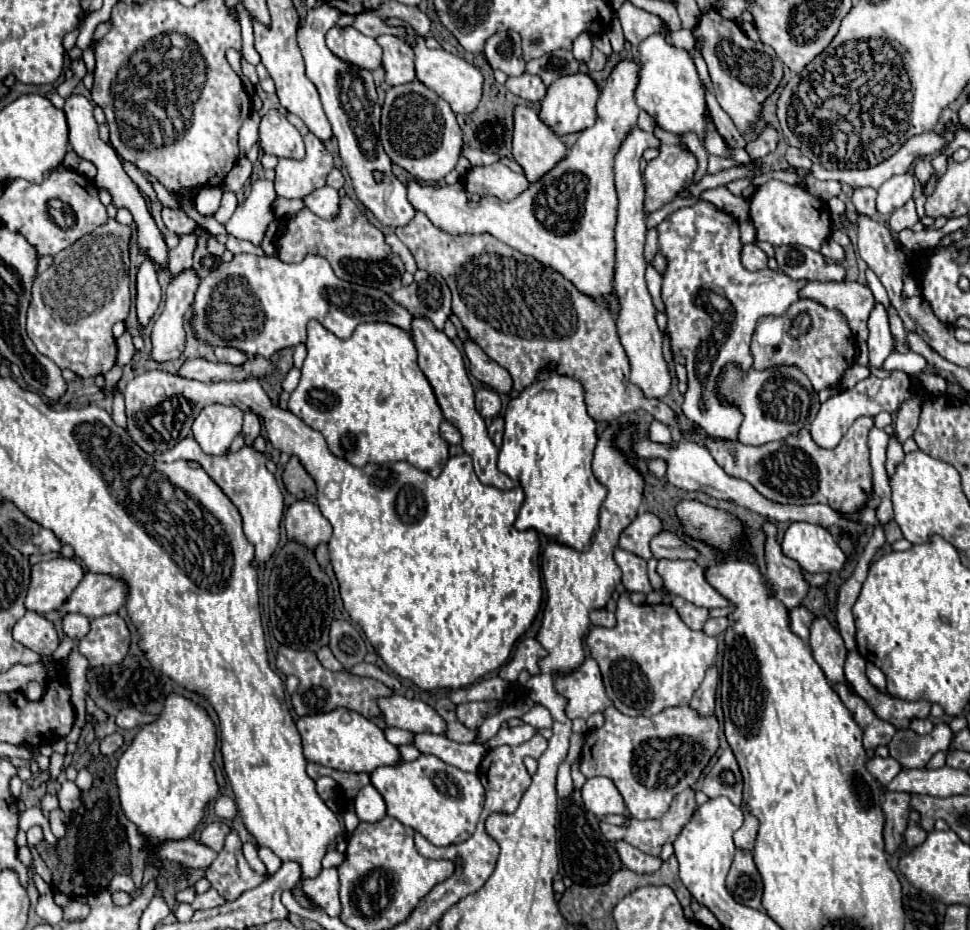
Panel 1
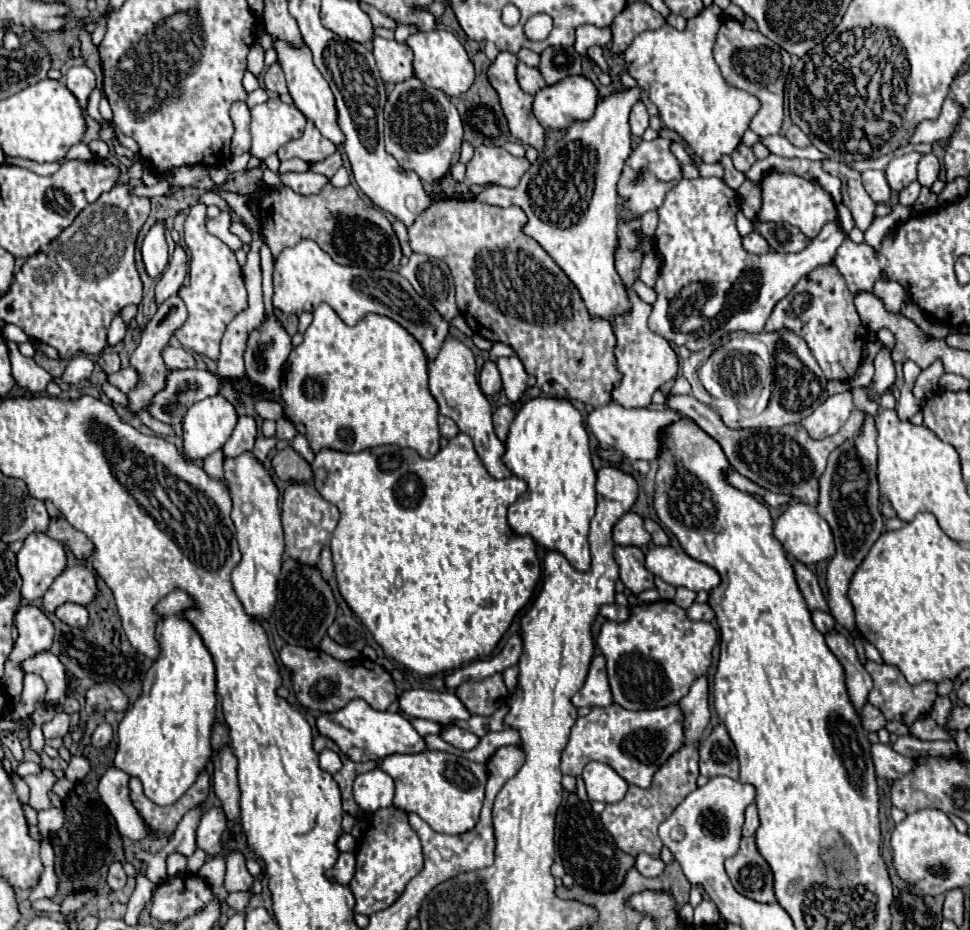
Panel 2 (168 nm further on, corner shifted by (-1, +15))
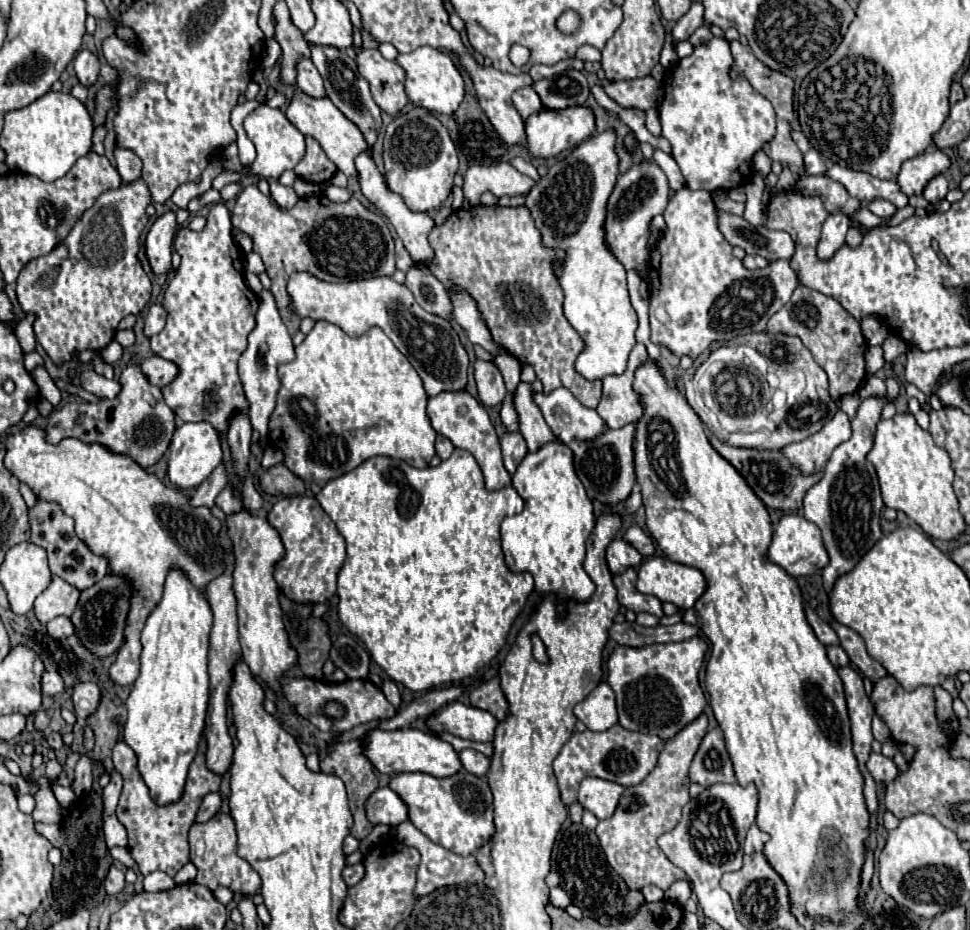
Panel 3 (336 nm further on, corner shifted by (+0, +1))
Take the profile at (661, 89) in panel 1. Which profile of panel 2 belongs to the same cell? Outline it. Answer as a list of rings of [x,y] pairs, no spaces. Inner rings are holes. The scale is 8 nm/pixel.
[[[712,4],[690,18],[682,32],[674,30],[670,24],[658,30],[646,30],[638,34],[624,52],[628,74],[658,106],[664,126],[678,132],[706,164],[714,164],[720,156],[732,154],[760,106],[754,96],[732,88],[720,76],[712,58],[720,22],[722,10]]]

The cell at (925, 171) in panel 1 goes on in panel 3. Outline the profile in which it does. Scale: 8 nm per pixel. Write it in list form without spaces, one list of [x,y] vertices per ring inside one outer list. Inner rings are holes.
[[[935,176],[935,178],[927,184],[923,196],[925,196],[927,202],[935,204],[935,202],[939,202],[939,200],[945,200],[947,190],[949,190],[949,188],[947,188],[947,178],[945,178],[945,176]]]

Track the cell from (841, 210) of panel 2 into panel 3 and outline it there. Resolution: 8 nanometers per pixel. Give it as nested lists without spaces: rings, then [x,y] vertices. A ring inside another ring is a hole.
[[[909,204],[904,208],[898,209],[895,215],[885,224],[885,226],[896,226],[905,219],[912,217],[915,214],[915,209]]]

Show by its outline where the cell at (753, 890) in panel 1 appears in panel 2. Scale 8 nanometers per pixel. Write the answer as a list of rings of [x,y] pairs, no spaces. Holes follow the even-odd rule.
[[[752,836],[742,838],[740,850],[726,860],[726,872],[740,894],[756,902],[776,902],[772,892],[770,866],[756,850]]]

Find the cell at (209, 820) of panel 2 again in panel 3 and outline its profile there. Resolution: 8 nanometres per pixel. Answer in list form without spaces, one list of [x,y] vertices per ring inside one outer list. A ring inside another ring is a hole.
[[[219,812],[209,822],[197,822],[189,830],[189,846],[191,846],[191,862],[197,868],[197,884],[203,884],[211,890],[225,886],[233,894],[241,894],[245,898],[251,898],[261,888],[259,874],[237,856],[237,834],[235,834],[235,822],[229,814]]]

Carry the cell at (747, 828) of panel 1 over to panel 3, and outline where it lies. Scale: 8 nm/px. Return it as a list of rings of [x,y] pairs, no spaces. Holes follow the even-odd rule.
[[[755,824],[749,828],[747,832],[747,840],[745,840],[745,854],[753,854],[753,852],[763,852],[765,842],[769,840],[769,834],[761,832]]]

